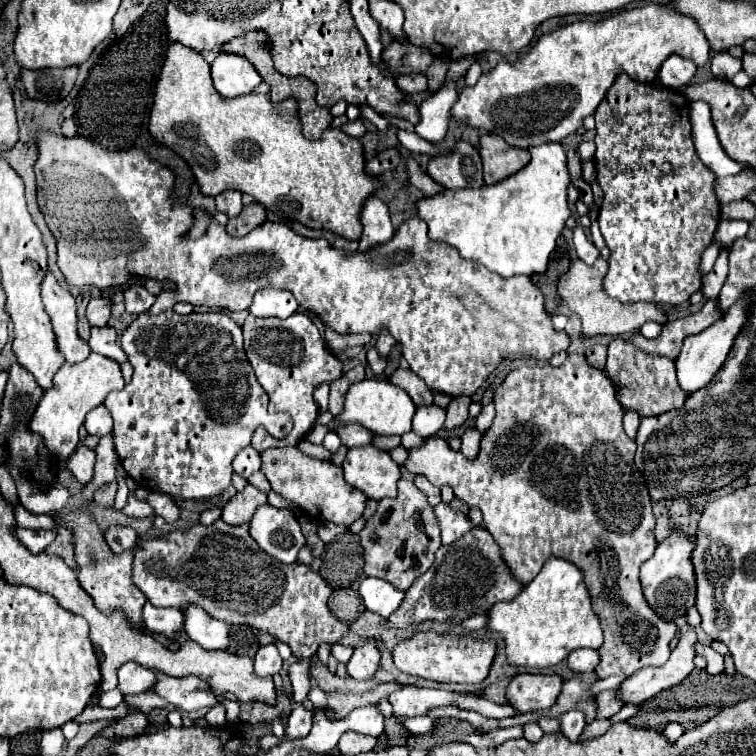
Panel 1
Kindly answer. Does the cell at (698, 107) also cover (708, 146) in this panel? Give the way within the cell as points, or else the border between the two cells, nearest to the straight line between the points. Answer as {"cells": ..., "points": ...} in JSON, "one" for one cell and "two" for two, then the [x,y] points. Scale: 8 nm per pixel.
{"cells":"one","points":[[700,127]]}

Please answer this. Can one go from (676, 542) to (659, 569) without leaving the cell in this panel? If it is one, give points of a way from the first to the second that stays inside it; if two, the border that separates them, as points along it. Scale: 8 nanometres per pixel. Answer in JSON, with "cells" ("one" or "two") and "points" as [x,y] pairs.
{"cells":"one","points":[[674,559]]}

